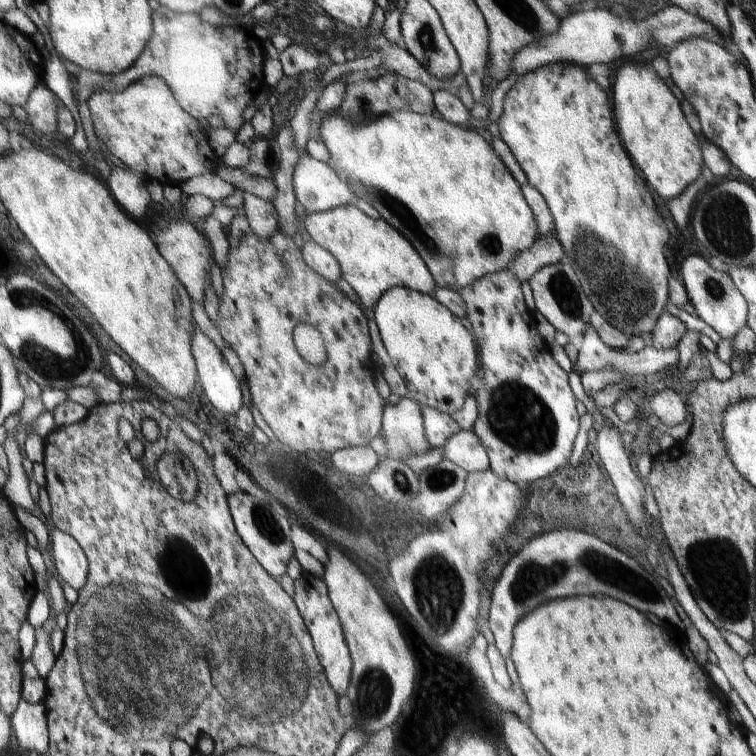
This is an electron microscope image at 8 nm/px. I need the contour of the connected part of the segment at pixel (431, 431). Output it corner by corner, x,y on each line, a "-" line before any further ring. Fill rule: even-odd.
419,404
419,406
422,410
426,440
430,442
432,448
442,448
450,436
462,430
451,415
428,408
424,404

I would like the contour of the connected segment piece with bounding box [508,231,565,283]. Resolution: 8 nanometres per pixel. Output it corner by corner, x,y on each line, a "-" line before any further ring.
554,231
550,236
538,236
528,250
520,252
512,259
508,269
512,270
514,276
522,283
530,280
540,268
558,263
564,257
562,244
558,242
558,236

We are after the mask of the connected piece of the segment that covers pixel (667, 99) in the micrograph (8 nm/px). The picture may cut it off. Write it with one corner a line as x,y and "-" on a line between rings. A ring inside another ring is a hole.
626,64
614,82
616,126
631,159
659,196
673,199
700,176
703,154
697,134
682,113
680,101
652,66

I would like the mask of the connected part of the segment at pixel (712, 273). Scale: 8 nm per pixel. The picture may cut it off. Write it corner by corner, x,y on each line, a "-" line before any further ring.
688,256
682,264
682,278
689,299
696,307
700,320
703,320
721,338
734,338
738,330
747,326
748,302
738,292
728,273
714,269
705,259
705,256

